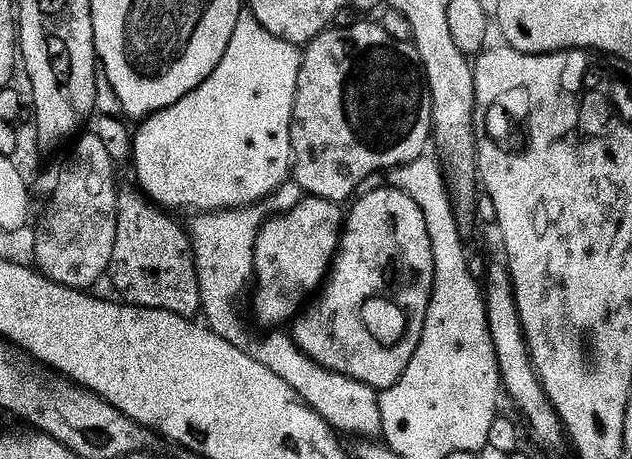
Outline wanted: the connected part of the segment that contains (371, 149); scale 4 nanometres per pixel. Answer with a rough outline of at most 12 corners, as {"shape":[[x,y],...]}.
{"shape":[[378,23],[302,51],[293,182],[342,205],[432,139],[428,73]]}

